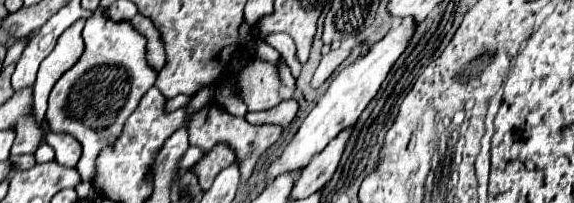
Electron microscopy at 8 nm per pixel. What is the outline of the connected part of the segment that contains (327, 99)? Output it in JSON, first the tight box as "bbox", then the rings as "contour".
{"bbox":[268,18,416,182],"contour":[[[406,18],[406,20],[400,20],[398,28],[390,28],[388,34],[378,40],[376,44],[370,46],[370,50],[360,56],[356,62],[352,62],[350,66],[346,66],[344,70],[340,70],[336,74],[336,78],[330,82],[328,90],[322,94],[322,98],[316,102],[314,110],[306,116],[306,120],[302,122],[300,130],[296,132],[296,136],[292,138],[292,142],[284,148],[282,156],[272,162],[270,170],[268,170],[268,182],[272,182],[278,174],[284,174],[288,170],[296,170],[296,168],[304,168],[314,154],[318,154],[320,150],[324,150],[328,146],[328,142],[342,130],[342,128],[348,128],[352,126],[360,114],[364,112],[364,108],[372,102],[372,98],[378,94],[382,82],[386,80],[386,76],[390,74],[392,66],[396,64],[396,60],[404,54],[404,50],[408,48],[414,32],[416,32],[416,26],[414,20]]]}

